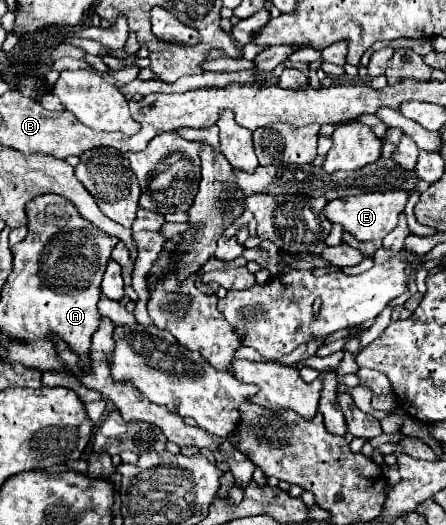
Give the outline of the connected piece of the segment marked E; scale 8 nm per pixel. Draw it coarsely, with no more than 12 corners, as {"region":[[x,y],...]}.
{"region":[[409,193],[329,201],[323,215],[359,241],[383,239]]}

